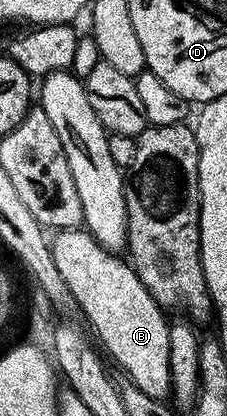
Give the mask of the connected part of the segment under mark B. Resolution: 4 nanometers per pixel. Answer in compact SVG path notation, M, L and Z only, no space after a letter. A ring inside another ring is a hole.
M59 230L50 241L53 262L61 270L61 278L69 286L78 311L83 311L85 319L91 323L97 339L103 343L102 351L115 359L115 364L124 372L126 379L136 388L154 398L163 398L171 391L169 368L170 323L168 313L159 307L159 303L145 290L141 278L126 259L116 253L105 250L86 230Z

